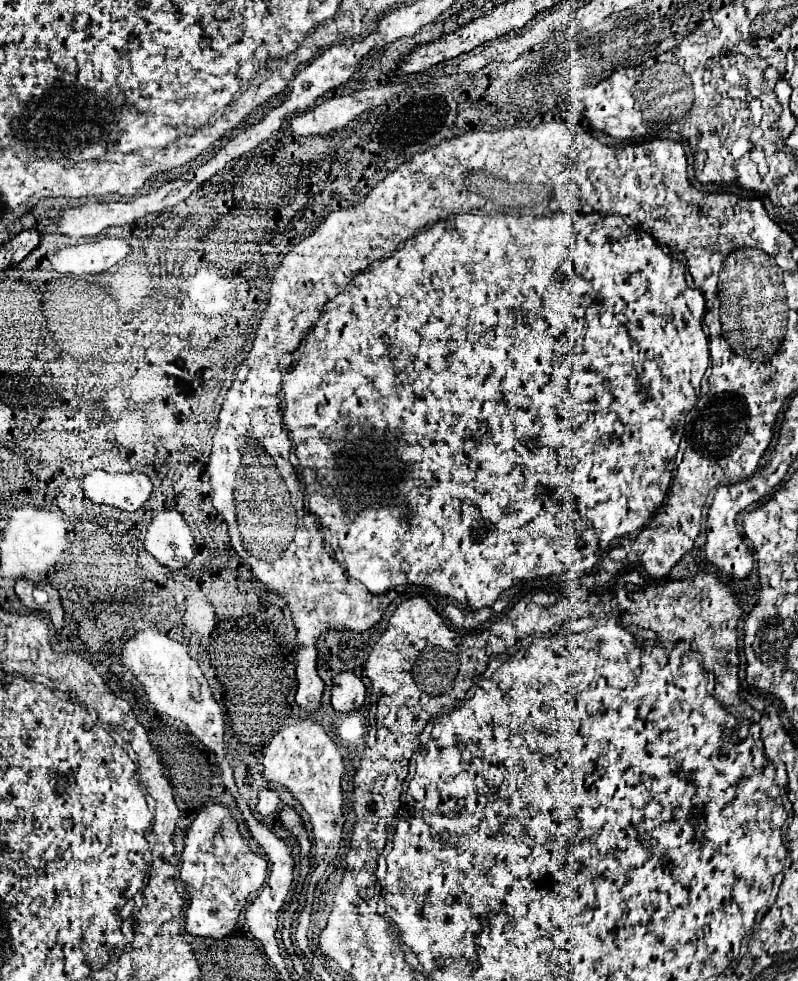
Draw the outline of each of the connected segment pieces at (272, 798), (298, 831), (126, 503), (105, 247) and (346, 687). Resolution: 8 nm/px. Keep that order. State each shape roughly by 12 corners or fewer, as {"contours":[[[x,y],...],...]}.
{"contours":[[[266,788],[260,792],[258,814],[262,818],[278,812],[278,794]],[[282,808],[280,824],[298,840],[300,858],[312,844],[296,810]],[[88,472],[84,496],[154,518],[162,494],[148,472]],[[44,232],[30,272],[100,276],[128,254],[122,238],[78,242]],[[352,672],[332,680],[332,706],[352,712],[364,704],[366,686]]]}

